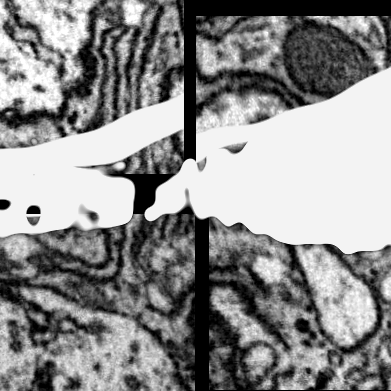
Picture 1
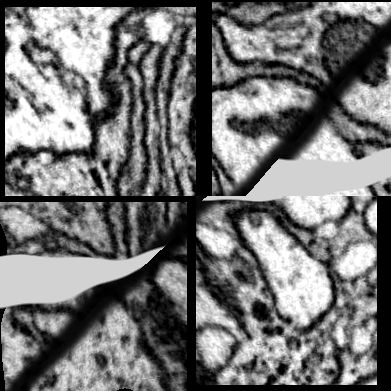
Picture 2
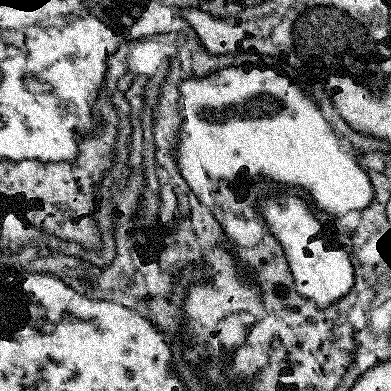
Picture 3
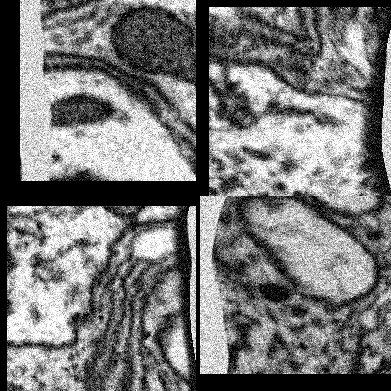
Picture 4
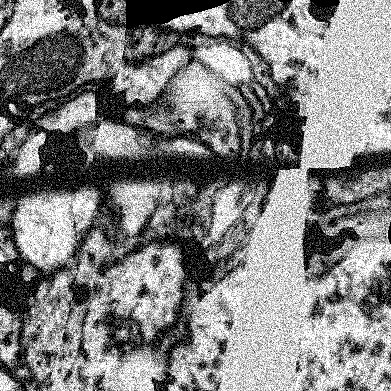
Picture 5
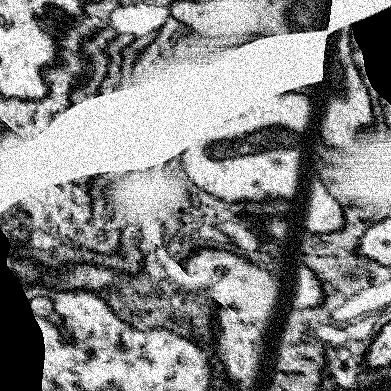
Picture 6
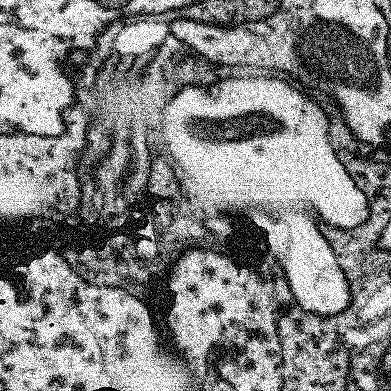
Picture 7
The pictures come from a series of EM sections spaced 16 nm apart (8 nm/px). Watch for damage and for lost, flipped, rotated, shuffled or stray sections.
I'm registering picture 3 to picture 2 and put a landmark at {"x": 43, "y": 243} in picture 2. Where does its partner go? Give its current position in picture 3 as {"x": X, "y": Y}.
{"x": 36, "y": 251}

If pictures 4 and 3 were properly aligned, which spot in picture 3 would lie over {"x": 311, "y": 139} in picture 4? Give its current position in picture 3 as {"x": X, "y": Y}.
{"x": 88, "y": 347}

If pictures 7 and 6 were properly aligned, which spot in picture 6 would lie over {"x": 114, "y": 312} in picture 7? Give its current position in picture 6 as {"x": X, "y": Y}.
{"x": 161, "y": 357}

